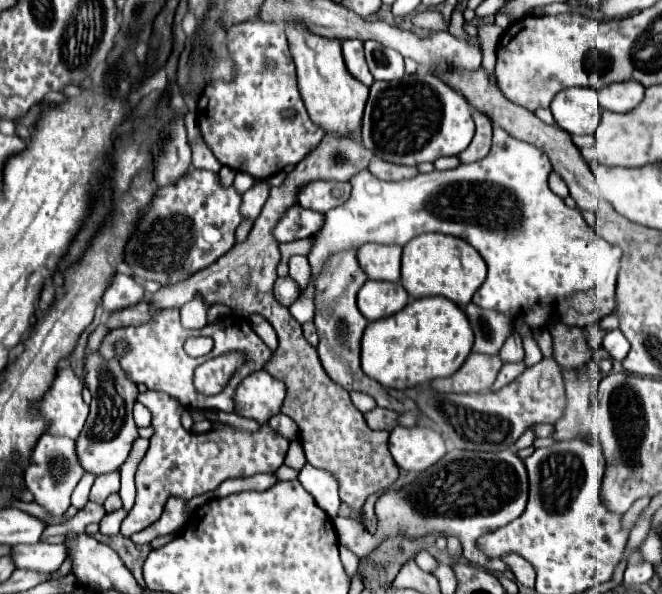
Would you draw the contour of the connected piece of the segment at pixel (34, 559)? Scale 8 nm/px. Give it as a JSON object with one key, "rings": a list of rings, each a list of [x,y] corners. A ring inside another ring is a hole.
{"rings":[[[38,541],[36,545],[14,545],[12,559],[18,569],[34,569],[42,573],[58,571],[66,559],[64,545]]]}

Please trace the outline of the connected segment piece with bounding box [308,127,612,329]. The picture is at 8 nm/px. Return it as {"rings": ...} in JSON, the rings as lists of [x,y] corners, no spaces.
{"rings":[[[498,127],[494,129],[494,145],[484,159],[462,163],[460,167],[450,171],[420,173],[418,177],[408,181],[388,183],[380,181],[368,169],[364,169],[350,181],[352,197],[344,205],[328,211],[324,227],[316,233],[316,243],[308,255],[312,275],[318,275],[322,271],[326,259],[334,251],[358,249],[364,243],[404,247],[420,233],[446,233],[468,241],[488,265],[488,277],[472,297],[476,305],[506,315],[514,311],[522,321],[526,321],[530,329],[550,327],[556,321],[556,303],[576,291],[592,289],[596,285],[594,279],[606,269],[608,259],[612,259],[612,245],[596,235],[588,223],[584,225],[584,229],[592,233],[592,237],[588,237],[588,245],[584,245],[584,241],[576,245],[576,209],[566,207],[564,199],[550,191],[550,173],[552,165],[540,149],[514,139]]]}

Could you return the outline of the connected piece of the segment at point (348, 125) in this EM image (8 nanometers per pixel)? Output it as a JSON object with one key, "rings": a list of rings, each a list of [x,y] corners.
{"rings":[[[286,25],[286,37],[298,71],[300,95],[310,119],[324,131],[334,131],[338,135],[360,135],[362,111],[370,89],[348,73],[342,59],[340,39],[316,37],[314,33],[308,33],[308,29],[300,29],[300,25]]]}

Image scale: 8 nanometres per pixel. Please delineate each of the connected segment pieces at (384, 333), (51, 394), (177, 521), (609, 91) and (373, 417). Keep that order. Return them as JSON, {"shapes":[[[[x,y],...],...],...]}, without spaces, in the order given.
{"shapes":[[[[422,297],[400,313],[370,323],[362,337],[362,371],[388,389],[410,389],[436,377],[448,377],[470,355],[474,333],[466,313],[444,297]]],[[[70,367],[58,371],[52,389],[40,401],[42,415],[50,421],[48,433],[66,435],[76,439],[86,423],[88,405],[82,399],[84,383],[72,373]]],[[[172,497],[166,503],[166,511],[162,513],[162,517],[156,523],[148,525],[146,529],[134,533],[130,539],[138,545],[144,545],[144,543],[150,543],[152,539],[156,539],[160,535],[176,533],[184,525],[184,521],[186,521],[186,501]]],[[[638,81],[612,83],[598,91],[598,99],[600,99],[602,109],[628,113],[644,99],[644,85],[640,85]]],[[[376,407],[374,411],[364,415],[370,429],[382,429],[382,431],[392,431],[394,427],[398,427],[398,417],[400,415],[396,411],[382,409],[382,407]]]]}

